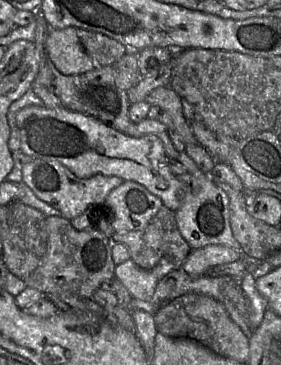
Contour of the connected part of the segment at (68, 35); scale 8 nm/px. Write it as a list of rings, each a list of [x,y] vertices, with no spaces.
[[[75,27],[50,29],[45,51],[55,68],[64,75],[84,74],[95,62],[84,50]]]

